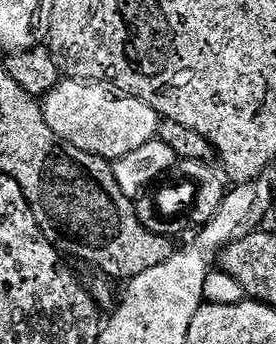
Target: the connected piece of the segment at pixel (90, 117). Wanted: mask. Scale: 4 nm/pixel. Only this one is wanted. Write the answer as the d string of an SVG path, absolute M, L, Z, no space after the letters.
M64 78L48 95L42 96L41 106L49 129L53 129L53 133L57 133L59 139L85 153L100 155L102 159L108 161L125 157L125 153L129 153L133 149L141 149L141 145L145 145L159 134L161 117L152 107L145 105L145 101L132 95L121 95L103 83Z

